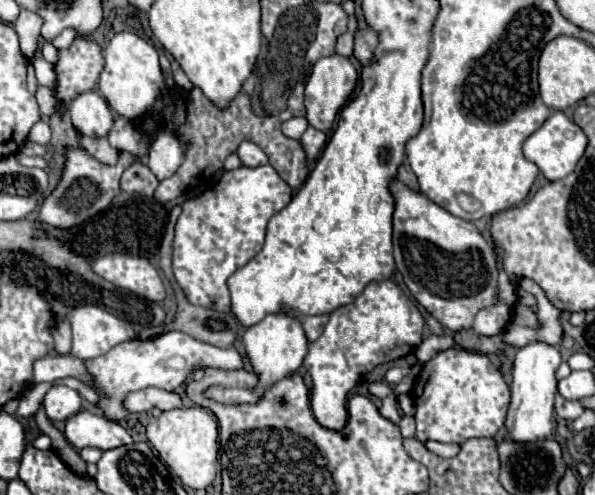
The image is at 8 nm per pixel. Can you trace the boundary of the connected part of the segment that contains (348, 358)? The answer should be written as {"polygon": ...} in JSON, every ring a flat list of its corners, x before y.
{"polygon":[[370,282,348,306,330,314,322,336,308,346,304,368,312,376,310,404,316,420,330,430,342,430,348,420,346,402,360,378,378,364,402,358,422,342,424,318,416,304,392,282]]}

